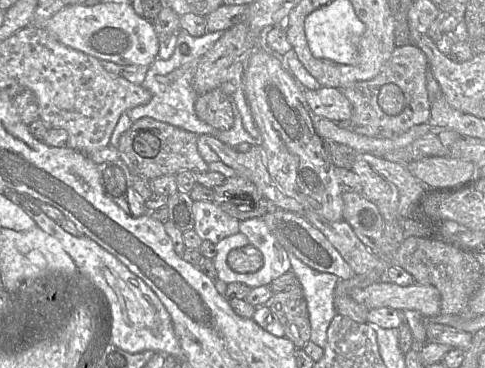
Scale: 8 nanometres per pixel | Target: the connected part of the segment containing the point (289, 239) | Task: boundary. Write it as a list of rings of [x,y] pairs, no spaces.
[[[276,209],[274,212],[267,212],[262,218],[270,232],[276,237],[286,252],[292,252],[298,259],[312,269],[323,273],[334,274],[341,280],[350,279],[356,275],[328,239],[303,217],[290,211]]]

